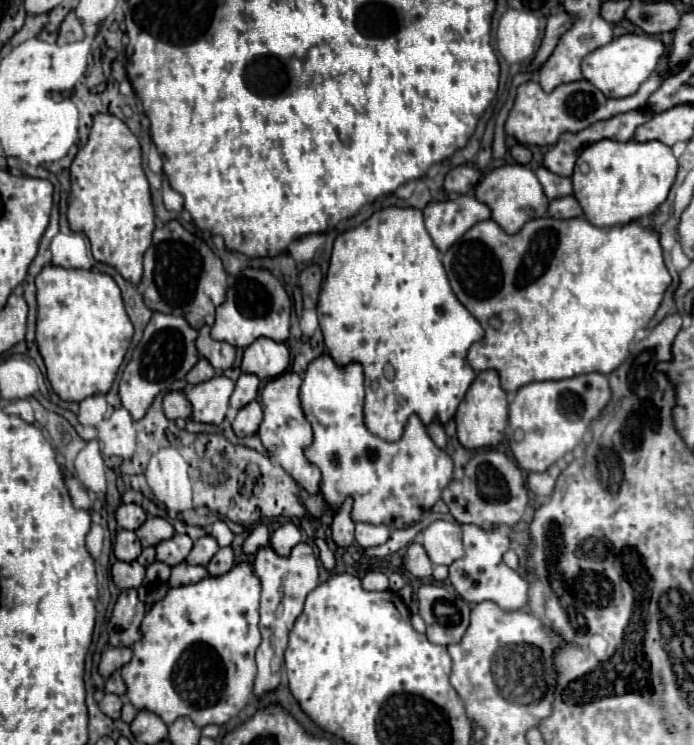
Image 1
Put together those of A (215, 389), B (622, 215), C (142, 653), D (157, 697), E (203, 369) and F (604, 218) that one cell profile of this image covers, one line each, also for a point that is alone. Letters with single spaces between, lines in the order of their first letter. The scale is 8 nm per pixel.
A
B F
C D
E

